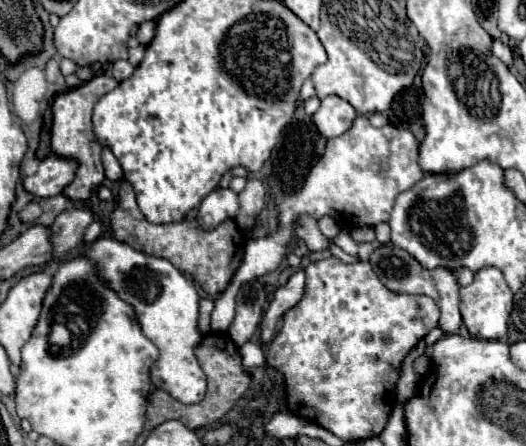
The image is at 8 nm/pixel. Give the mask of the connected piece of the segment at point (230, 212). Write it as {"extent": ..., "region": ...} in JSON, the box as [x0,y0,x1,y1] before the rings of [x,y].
{"extent":[198,188,240,228],"region":[[[216,188],[208,194],[198,208],[198,222],[202,228],[216,228],[224,220],[236,220],[240,214],[238,194],[230,188]]]}

